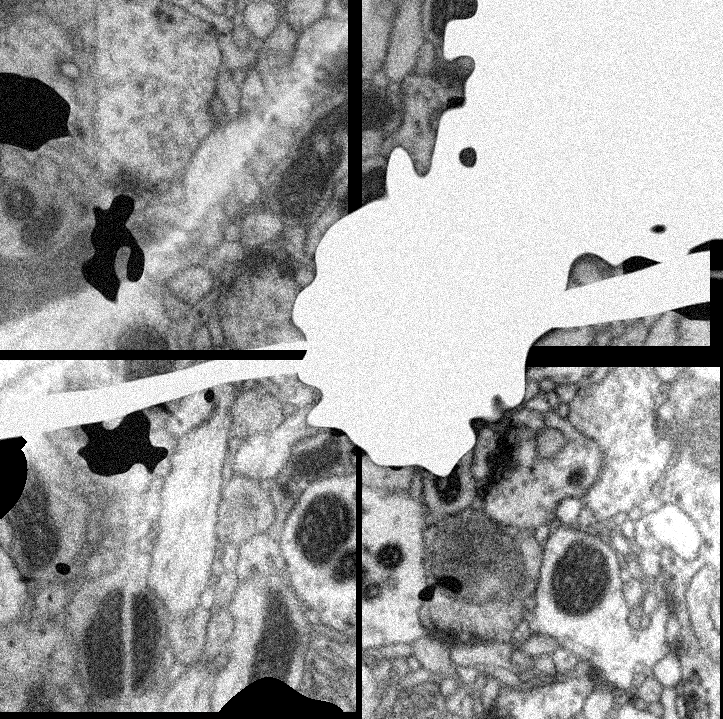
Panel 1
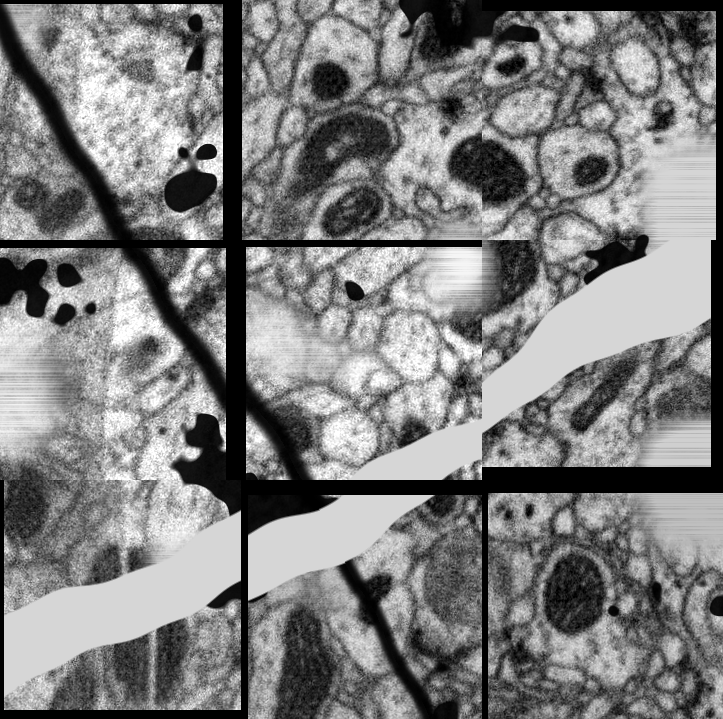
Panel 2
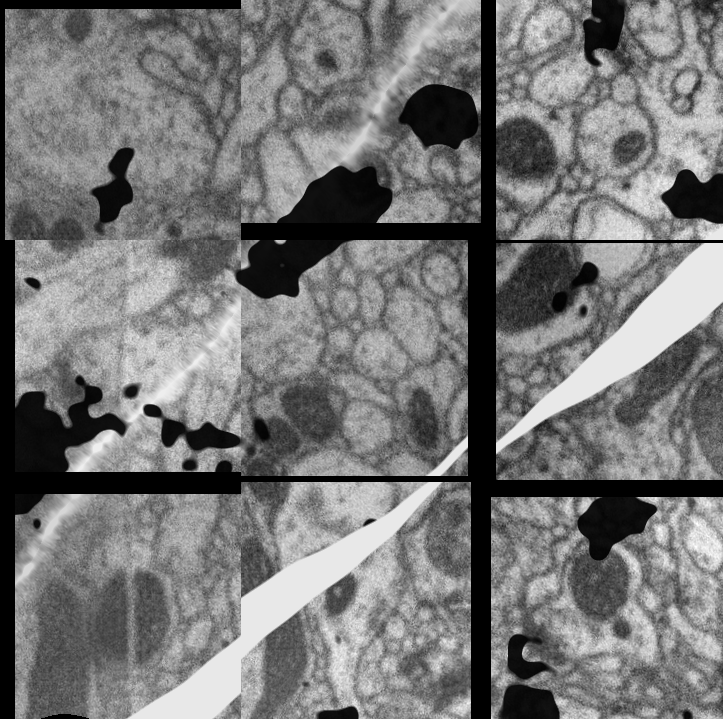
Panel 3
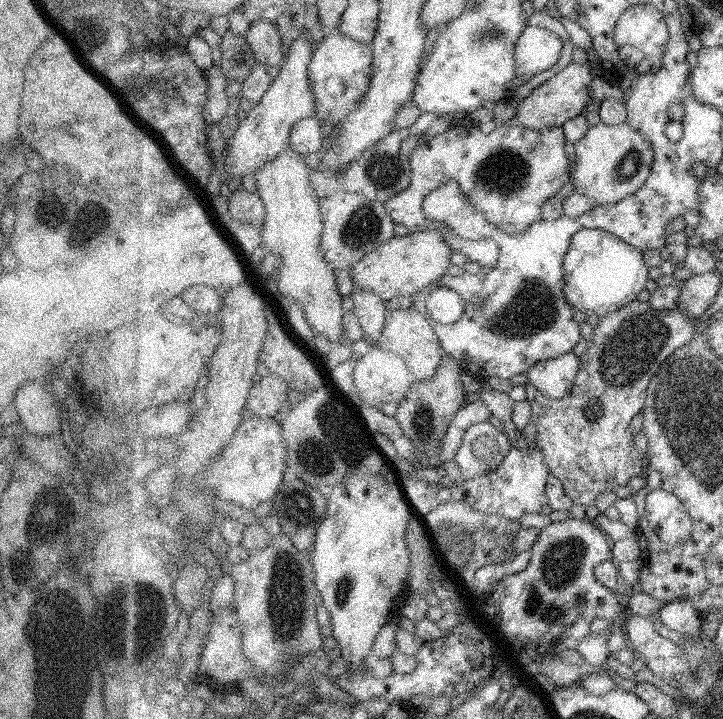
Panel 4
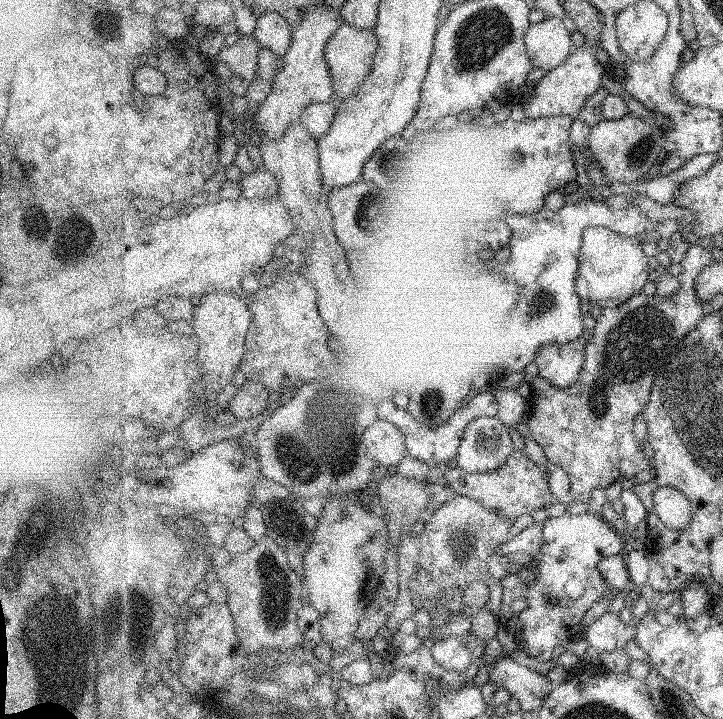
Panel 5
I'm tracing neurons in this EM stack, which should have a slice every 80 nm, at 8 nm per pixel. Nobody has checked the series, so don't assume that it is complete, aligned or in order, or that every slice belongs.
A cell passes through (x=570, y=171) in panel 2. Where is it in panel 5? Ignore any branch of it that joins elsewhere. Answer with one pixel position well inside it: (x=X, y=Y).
(x=625, y=150)

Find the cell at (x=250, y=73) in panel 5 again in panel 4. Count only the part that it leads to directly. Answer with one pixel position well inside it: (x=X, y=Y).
(x=238, y=59)

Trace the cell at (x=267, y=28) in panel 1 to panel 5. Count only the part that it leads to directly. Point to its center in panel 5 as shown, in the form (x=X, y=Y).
(x=273, y=31)

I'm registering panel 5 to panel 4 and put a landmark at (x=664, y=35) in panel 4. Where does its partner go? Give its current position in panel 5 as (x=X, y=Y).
(x=666, y=34)

